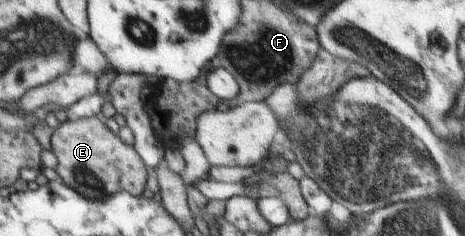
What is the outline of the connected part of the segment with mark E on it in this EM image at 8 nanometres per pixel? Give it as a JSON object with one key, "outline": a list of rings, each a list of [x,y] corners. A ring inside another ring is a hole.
{"outline":[[[79,113],[72,120],[60,124],[53,138],[53,152],[59,160],[57,169],[62,180],[68,186],[75,185],[86,198],[107,199],[122,191],[142,197],[148,188],[151,171],[139,149],[126,144],[94,113]]]}

